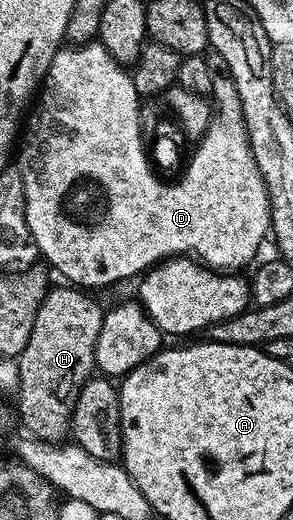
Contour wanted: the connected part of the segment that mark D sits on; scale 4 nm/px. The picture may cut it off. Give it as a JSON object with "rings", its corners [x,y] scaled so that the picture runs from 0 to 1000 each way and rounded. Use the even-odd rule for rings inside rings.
{"rings":[[[338,79],[208,88],[171,117],[130,188],[92,215],[61,267],[61,319],[75,333],[75,363],[89,371],[96,456],[133,496],[188,527],[195,521],[218,535],[208,538],[276,556],[369,552],[379,544],[423,540],[423,521],[410,513],[416,494],[437,490],[437,483],[423,483],[423,452],[478,452],[478,467],[532,460],[532,490],[549,490],[560,500],[577,494],[652,494],[754,525],[816,523],[816,513],[840,512],[884,487],[901,458],[915,460],[922,452],[925,387],[915,383],[894,333],[860,300],[799,156],[775,148],[741,150],[730,160],[734,183],[734,219],[720,223],[710,252],[666,277],[669,292],[655,308],[638,308],[621,329],[628,338],[604,352],[556,352],[560,344],[512,312],[478,252],[474,210],[485,185],[461,175],[454,146],[399,121],[392,110]],[[259,337],[328,337],[328,344],[355,344],[355,352],[369,352],[352,373],[362,377],[369,408],[382,413],[382,444],[341,444],[341,452],[369,452],[369,467],[355,467],[355,475],[389,479],[396,517],[369,515],[369,483],[341,483],[341,490],[314,483],[341,460],[300,460],[300,475],[273,475],[273,437],[246,435],[246,429],[225,429],[205,419],[205,367],[218,367],[218,360],[232,360]]]}

